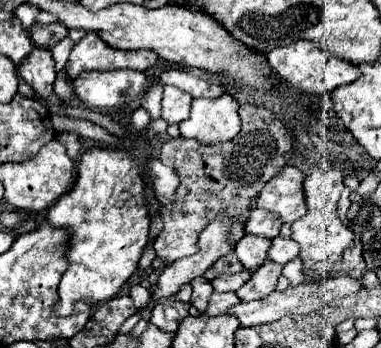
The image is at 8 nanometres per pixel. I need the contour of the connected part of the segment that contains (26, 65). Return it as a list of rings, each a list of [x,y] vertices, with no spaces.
[[[34,47],[26,59],[22,59],[18,67],[18,75],[44,99],[52,103],[60,103],[56,95],[52,93],[52,83],[56,79],[54,71],[54,59],[50,49],[46,47]]]

